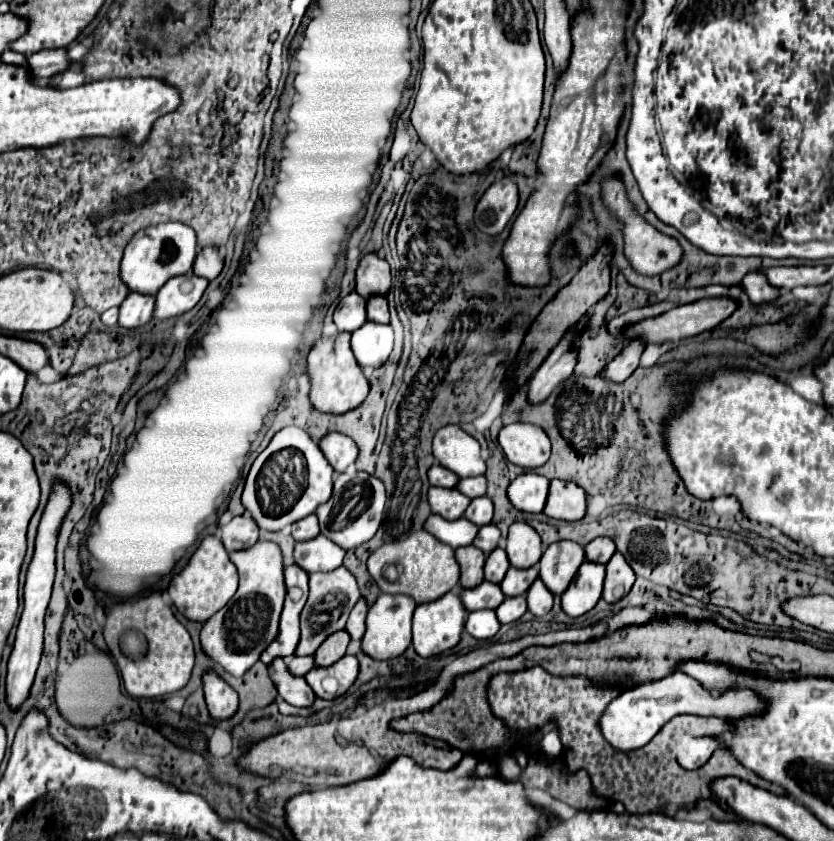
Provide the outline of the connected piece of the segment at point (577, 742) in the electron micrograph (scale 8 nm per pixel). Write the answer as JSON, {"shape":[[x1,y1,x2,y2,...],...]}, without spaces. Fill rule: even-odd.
{"shape":[[528,669,520,673,510,675,496,675,488,681,488,701,490,711,494,717,502,719,510,731,516,731,520,735,530,735,534,731,542,731,546,725,554,723,560,733,560,741,564,745,564,763,570,773,576,773,580,769,586,769,592,781,592,793,596,797,608,799,608,801,620,801,628,813,662,813,668,817,676,817,678,811,690,811,696,807,696,801,700,799,712,799,716,801,724,811,732,811,724,801,720,801,710,785,712,781,720,777,738,777,754,787,768,789,776,795,788,795,784,789,772,785,770,781,764,781,756,775,752,775,750,769,744,769,740,765,730,749,718,749,718,755,712,755,710,761,696,769,686,771,676,761,676,745,688,735,688,737,724,737,724,733,732,733,732,725,728,721,718,717,696,717,696,715,680,715,672,717,656,737,634,751,618,751,604,741,604,735,600,733,600,713,608,707,608,701,612,697,620,695,624,687,624,681,594,681,584,675,574,677,552,677,548,671]]}

